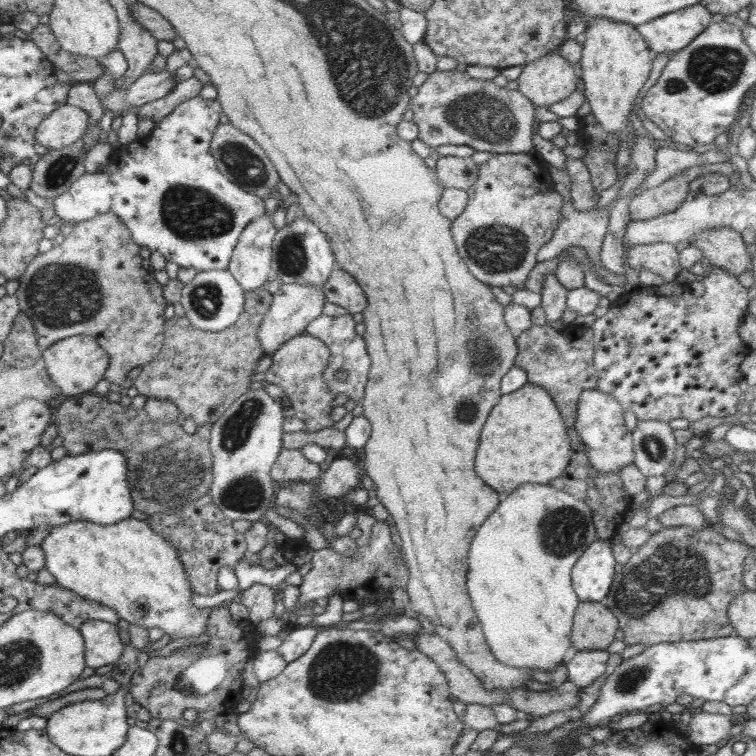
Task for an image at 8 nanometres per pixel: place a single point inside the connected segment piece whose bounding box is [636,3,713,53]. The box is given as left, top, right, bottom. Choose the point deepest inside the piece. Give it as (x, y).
(673, 31)

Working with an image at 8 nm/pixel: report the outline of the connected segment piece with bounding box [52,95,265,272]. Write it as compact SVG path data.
M198 95L194 98L182 101L172 112L170 112L170 114L158 121L147 135L142 135L134 142L128 143L125 146L120 145L116 148L111 161L106 164L104 169L99 172L84 173L83 176L80 176L80 178L68 188L68 191L54 198L52 201L56 215L61 219L61 222L76 224L91 220L100 214L113 213L126 227L128 227L128 231L136 244L140 247L150 249L151 252L158 251L166 258L166 261L176 262L180 267L196 269L197 272L226 270L234 248L236 244L238 244L241 233L252 220L265 214L265 202L258 196L251 194L250 191L232 183L226 176L223 176L223 174L217 170L214 157L209 151L209 146L214 138L214 129L220 124L220 116L222 115L222 105L216 99L206 99Z

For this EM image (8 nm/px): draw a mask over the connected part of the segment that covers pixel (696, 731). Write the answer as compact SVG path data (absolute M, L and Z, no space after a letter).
M700 712L700 714L692 714L690 723L690 735L686 736L687 740L694 743L698 747L702 744L721 745L731 735L733 724L730 716L722 714L711 714Z

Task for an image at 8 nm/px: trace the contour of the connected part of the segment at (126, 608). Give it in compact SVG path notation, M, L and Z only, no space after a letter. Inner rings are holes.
M130 516L109 525L74 520L48 528L50 533L40 544L45 552L45 567L62 589L71 590L82 598L112 607L118 613L119 619L146 630L152 627L161 628L164 634L170 635L171 640L191 638L206 632L206 621L211 609L194 608L194 604L190 602L190 582L176 548L172 548L162 536L154 532L147 521Z

